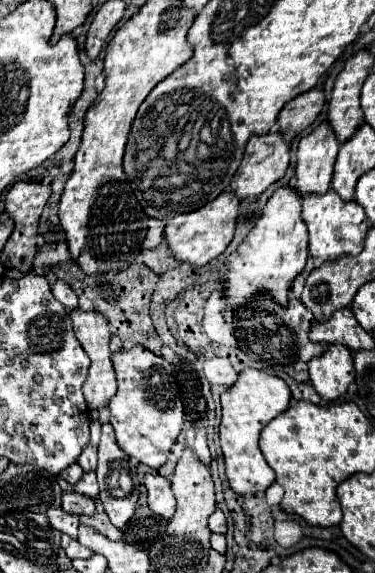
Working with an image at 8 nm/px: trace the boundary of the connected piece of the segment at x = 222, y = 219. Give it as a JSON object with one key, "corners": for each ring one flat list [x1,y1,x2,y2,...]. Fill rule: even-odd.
{"corners":[[233,192,219,194,215,202,209,202,207,206,191,214,177,214,175,218,171,218,171,222,167,222,167,228,165,228,169,250,181,262,189,262,197,268,205,266,209,260,221,256,229,246,235,232,237,214,239,214,239,198]]}

